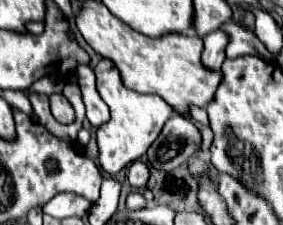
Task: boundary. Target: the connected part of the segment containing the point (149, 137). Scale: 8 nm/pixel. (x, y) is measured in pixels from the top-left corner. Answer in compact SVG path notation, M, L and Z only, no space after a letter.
M100 59L96 65L96 91L110 107L110 121L98 127L100 167L108 175L116 175L120 169L128 167L148 151L148 147L160 135L164 123L172 117L174 109L164 99L158 99L158 95L138 95L136 91L124 87L120 73L110 59Z

